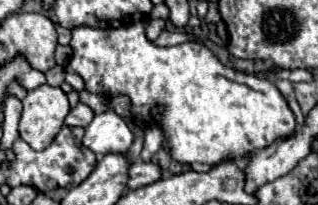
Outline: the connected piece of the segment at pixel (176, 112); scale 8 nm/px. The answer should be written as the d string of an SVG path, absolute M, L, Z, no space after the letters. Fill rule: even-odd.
M145 21L119 27L119 29L95 29L95 27L77 27L73 29L73 57L65 65L67 71L75 71L83 77L89 93L113 95L123 93L133 103L133 115L141 121L155 121L163 127L169 151L175 161L191 163L209 163L219 165L223 161L233 161L247 157L253 151L265 149L271 141L279 137L289 137L295 133L295 115L287 105L281 91L269 79L257 79L255 75L239 73L223 63L205 47L195 41L187 41L175 47L157 47L145 37ZM163 105L165 113L153 117L151 107Z

